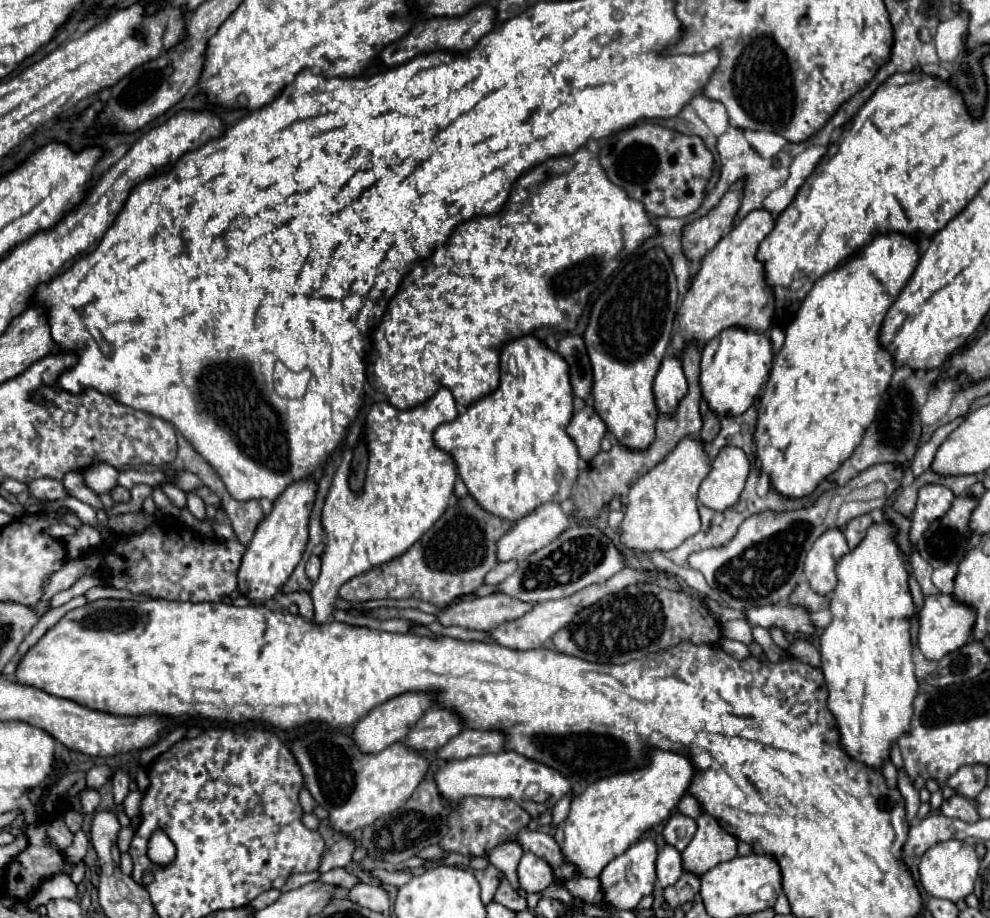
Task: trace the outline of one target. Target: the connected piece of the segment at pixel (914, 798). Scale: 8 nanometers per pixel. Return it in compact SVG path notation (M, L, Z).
M903 767L899 769L897 783L899 783L899 791L901 791L901 795L905 797L907 819L913 823L913 821L915 821L915 817L917 817L917 809L919 809L919 805L921 805L921 801L919 801L919 791L913 787L913 783L911 783L911 779L909 779L909 775L905 773L905 769L903 769Z

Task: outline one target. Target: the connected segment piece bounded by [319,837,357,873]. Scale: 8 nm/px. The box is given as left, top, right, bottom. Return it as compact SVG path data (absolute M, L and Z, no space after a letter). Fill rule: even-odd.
M343 837L343 839L339 839L335 845L331 845L329 847L329 851L323 855L323 861L321 861L321 865L319 865L319 871L321 873L325 873L325 871L329 871L329 869L333 869L333 867L345 867L353 857L353 851L355 851L355 841L351 839L351 837Z

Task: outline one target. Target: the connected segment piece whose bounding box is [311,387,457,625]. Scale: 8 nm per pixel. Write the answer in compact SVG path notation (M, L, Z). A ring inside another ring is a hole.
M441 387L433 397L413 409L401 411L387 401L371 407L365 417L369 447L365 487L355 495L348 485L348 455L352 448L347 448L325 499L323 527L327 545L321 557L321 575L311 591L315 607L313 623L325 625L333 617L335 599L345 581L403 555L445 513L453 495L457 465L447 451L435 445L433 431L455 417L455 399L447 387Z

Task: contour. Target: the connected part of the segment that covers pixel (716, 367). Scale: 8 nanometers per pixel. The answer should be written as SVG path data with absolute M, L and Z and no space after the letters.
M729 327L703 347L701 391L709 409L719 415L741 415L759 397L763 381L769 377L773 361L771 339L743 327Z

